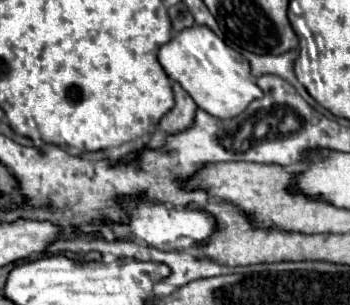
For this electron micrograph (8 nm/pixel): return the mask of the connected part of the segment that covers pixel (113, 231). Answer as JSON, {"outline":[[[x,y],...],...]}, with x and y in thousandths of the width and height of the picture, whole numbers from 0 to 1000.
{"outline":[[[403,662],[403,669],[369,669],[363,689],[374,702],[374,734],[311,734],[300,754],[289,754],[300,787],[397,774],[431,807],[449,807],[454,820],[517,820],[517,813],[546,813],[557,800],[574,800],[586,780],[603,774],[609,741],[614,741],[609,708],[551,689],[546,675],[477,689],[466,669]]]}

